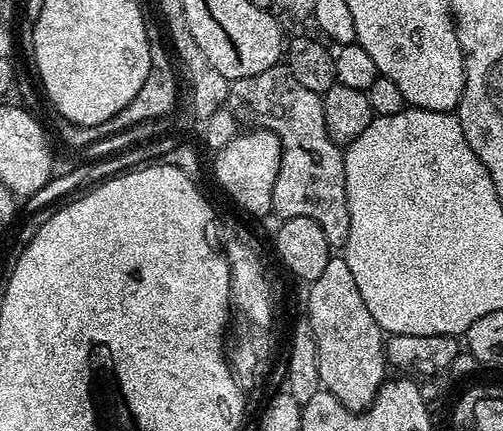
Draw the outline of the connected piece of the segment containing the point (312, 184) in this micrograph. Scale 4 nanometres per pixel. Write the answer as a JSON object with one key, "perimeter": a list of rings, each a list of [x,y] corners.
{"perimeter":[[[280,66],[255,73],[255,77],[243,77],[229,84],[227,106],[242,124],[253,129],[274,131],[281,142],[281,165],[279,177],[275,177],[272,214],[278,220],[291,217],[311,217],[323,229],[330,248],[344,248],[351,233],[351,213],[347,205],[347,185],[345,184],[345,157],[342,148],[327,133],[327,121],[321,104],[322,96],[316,91],[299,85],[288,69]]]}

